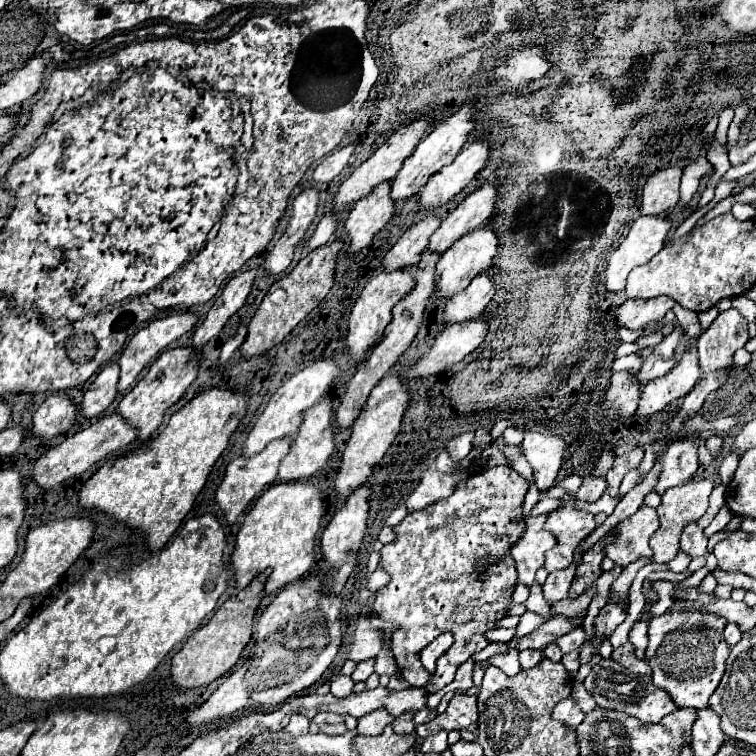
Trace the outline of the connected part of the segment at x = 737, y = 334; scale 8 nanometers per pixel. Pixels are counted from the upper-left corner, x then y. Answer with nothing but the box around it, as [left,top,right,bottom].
[669,309,749,434]

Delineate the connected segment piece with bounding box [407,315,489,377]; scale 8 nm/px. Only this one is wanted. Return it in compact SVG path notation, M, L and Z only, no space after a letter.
M485 315L463 321L463 323L453 323L447 325L445 331L435 339L429 355L417 361L407 375L411 377L427 377L433 373L441 373L445 367L463 361L471 351L475 351L485 335L489 331L489 325L485 321Z

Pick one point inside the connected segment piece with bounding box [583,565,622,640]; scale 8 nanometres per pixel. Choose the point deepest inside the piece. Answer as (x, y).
(603, 584)

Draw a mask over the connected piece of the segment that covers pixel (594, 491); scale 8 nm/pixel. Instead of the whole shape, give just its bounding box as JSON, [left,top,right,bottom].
[575,475,607,501]

